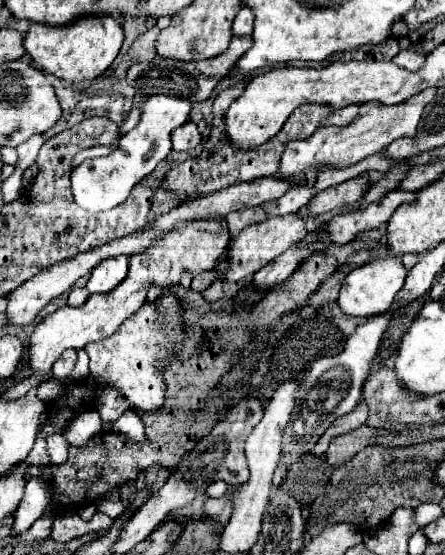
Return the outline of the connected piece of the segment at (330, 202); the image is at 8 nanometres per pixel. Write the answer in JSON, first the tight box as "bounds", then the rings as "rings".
{"bounds":[310,172,368,214],"rings":[[[368,172],[352,178],[352,180],[346,180],[338,186],[330,186],[322,192],[318,192],[310,204],[312,212],[314,214],[324,214],[324,212],[330,212],[330,210],[336,210],[336,208],[348,208],[348,206],[354,206],[362,200],[366,188],[368,188]]]}

